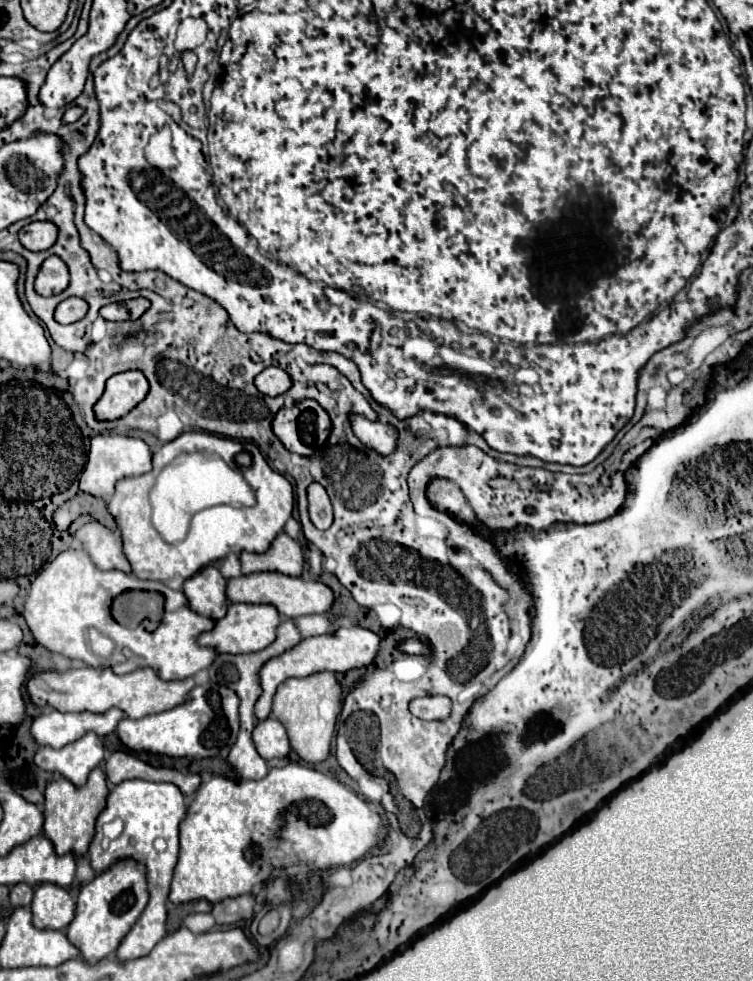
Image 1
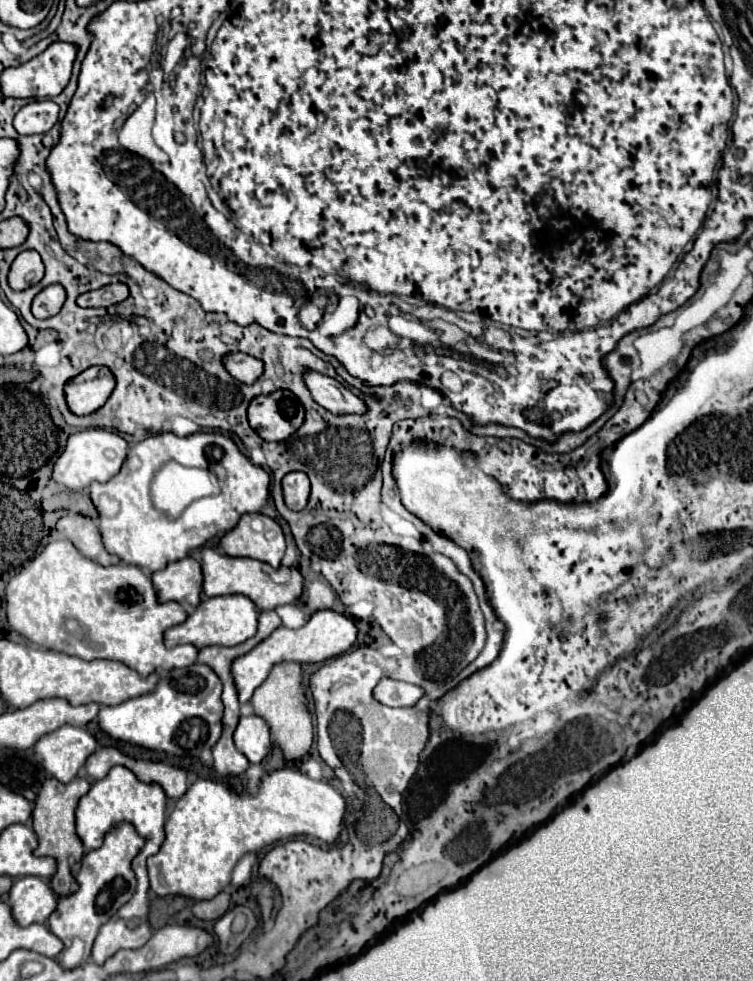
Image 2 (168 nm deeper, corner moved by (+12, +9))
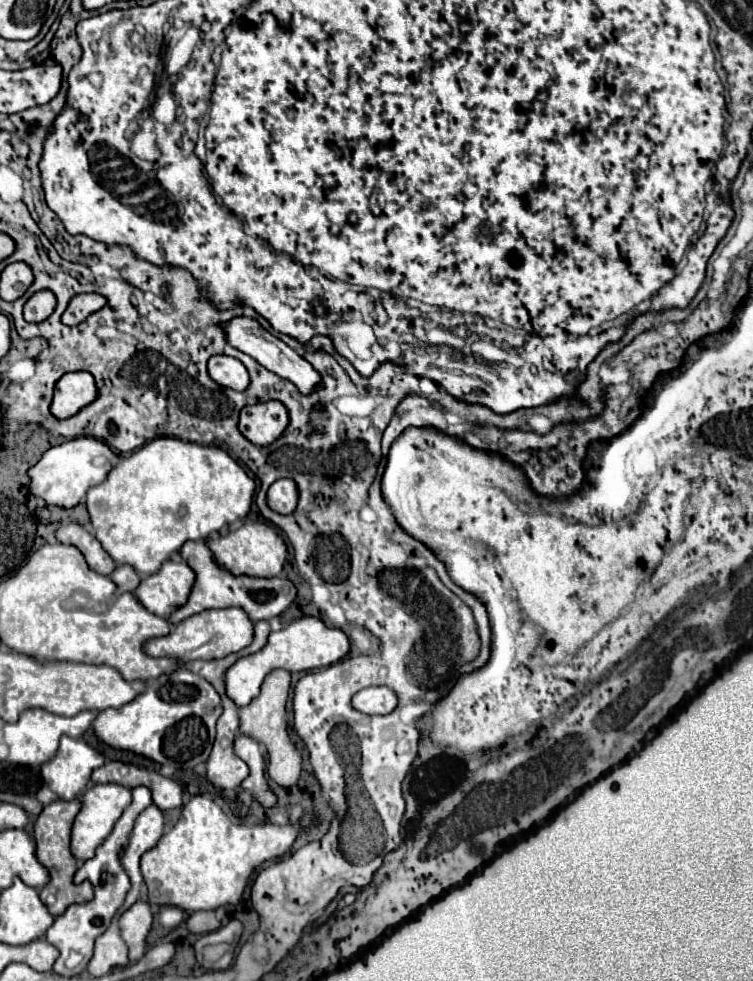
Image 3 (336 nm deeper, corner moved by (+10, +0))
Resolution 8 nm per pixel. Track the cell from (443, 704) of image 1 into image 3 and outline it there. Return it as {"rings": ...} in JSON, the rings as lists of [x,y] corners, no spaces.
{"rings":[[[365,687],[353,695],[351,707],[367,715],[391,713],[397,705],[397,697],[389,687]]]}

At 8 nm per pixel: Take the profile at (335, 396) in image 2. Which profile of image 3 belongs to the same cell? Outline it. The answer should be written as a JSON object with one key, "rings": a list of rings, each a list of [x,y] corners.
{"rings":[[[233,317],[225,323],[221,323],[221,329],[223,329],[223,335],[227,339],[229,345],[233,345],[235,349],[251,355],[253,359],[257,359],[263,367],[267,367],[269,371],[281,375],[283,379],[289,379],[291,383],[295,383],[295,387],[299,391],[313,391],[313,387],[317,385],[317,371],[313,371],[311,363],[307,363],[299,353],[295,353],[287,343],[283,343],[279,337],[271,335],[267,329],[263,329],[259,325],[257,319],[251,319],[251,317]]]}

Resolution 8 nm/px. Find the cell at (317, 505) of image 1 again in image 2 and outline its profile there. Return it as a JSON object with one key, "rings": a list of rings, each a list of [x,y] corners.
{"rings":[[[291,472],[287,478],[283,478],[283,496],[285,504],[291,510],[303,510],[311,496],[311,482],[305,472]]]}

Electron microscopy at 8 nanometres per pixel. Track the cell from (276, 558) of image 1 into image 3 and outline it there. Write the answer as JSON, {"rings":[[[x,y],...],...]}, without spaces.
{"rings":[[[251,521],[235,531],[229,531],[227,535],[207,537],[207,547],[211,549],[215,563],[233,575],[277,577],[287,559],[287,545],[283,537],[265,521]]]}

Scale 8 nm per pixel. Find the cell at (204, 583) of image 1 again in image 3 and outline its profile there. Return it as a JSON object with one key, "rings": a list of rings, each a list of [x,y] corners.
{"rings":[[[167,559],[161,569],[145,577],[135,589],[137,601],[159,617],[169,617],[185,599],[193,587],[193,569],[185,567],[181,559]]]}

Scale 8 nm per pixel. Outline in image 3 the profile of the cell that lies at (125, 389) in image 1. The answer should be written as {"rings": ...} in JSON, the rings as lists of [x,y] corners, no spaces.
{"rings":[[[85,371],[65,373],[55,383],[53,401],[49,405],[49,411],[57,419],[67,419],[69,415],[75,415],[77,411],[81,411],[81,407],[89,405],[95,397],[97,397],[97,389],[89,373]]]}

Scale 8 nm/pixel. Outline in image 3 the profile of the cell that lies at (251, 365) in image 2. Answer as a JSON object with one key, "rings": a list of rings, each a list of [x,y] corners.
{"rings":[[[213,355],[207,361],[207,371],[209,371],[209,377],[221,387],[245,391],[245,387],[249,385],[249,373],[245,371],[243,363],[235,357]]]}

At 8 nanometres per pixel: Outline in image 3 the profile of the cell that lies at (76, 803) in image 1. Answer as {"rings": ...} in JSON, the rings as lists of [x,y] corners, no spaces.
{"rings":[[[73,799],[73,801],[55,801],[47,807],[43,807],[41,815],[37,817],[35,823],[35,831],[33,831],[33,839],[35,839],[35,855],[37,861],[49,871],[49,883],[41,889],[41,901],[45,903],[45,907],[49,909],[51,915],[59,917],[67,911],[69,905],[73,903],[85,903],[85,899],[77,893],[77,887],[73,885],[73,875],[77,871],[77,861],[71,855],[69,849],[69,839],[71,839],[71,827],[73,827],[73,817],[79,813],[81,809],[81,801]]]}

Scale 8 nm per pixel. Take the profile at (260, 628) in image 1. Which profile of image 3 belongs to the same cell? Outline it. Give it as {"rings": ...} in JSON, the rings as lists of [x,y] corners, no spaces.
{"rings":[[[227,607],[227,609],[207,609],[197,615],[191,615],[189,619],[183,619],[165,637],[149,639],[143,645],[143,651],[151,657],[169,657],[185,665],[187,661],[193,659],[221,659],[229,653],[241,651],[251,641],[253,641],[251,619],[239,607]]]}

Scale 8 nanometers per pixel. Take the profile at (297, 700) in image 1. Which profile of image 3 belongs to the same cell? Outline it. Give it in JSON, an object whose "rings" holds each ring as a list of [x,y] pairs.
{"rings":[[[275,669],[265,677],[265,681],[261,685],[261,693],[249,705],[239,709],[239,733],[249,735],[251,739],[261,741],[267,747],[267,755],[269,755],[267,773],[277,785],[281,785],[285,789],[297,783],[299,769],[301,769],[301,755],[293,747],[289,733],[287,733],[285,703],[287,703],[289,685],[291,685],[291,675],[285,669]]]}

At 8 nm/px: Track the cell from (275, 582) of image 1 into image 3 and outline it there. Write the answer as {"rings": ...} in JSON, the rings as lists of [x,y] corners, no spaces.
{"rings":[[[187,541],[183,543],[183,547],[179,549],[181,557],[185,559],[185,563],[195,571],[195,585],[191,589],[191,595],[187,599],[185,605],[181,605],[177,611],[173,611],[167,621],[169,625],[177,625],[179,621],[187,619],[189,615],[201,613],[205,609],[215,609],[215,607],[241,607],[249,619],[261,621],[261,619],[271,619],[281,615],[295,599],[295,587],[289,579],[281,579],[281,577],[271,577],[271,579],[259,579],[259,577],[249,577],[249,575],[231,575],[229,571],[221,569],[209,547],[205,545],[205,541]]]}

